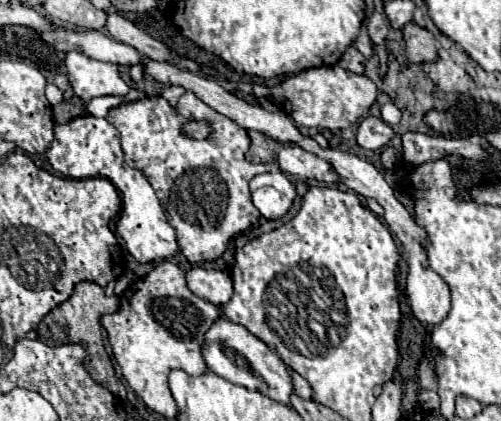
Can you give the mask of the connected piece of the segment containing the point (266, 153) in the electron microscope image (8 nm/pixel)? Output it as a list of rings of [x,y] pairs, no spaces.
[[[249,130],[249,136],[251,136],[251,148],[247,152],[247,160],[253,164],[273,162],[275,150],[279,148],[279,144],[275,140],[269,140],[269,136],[255,132],[255,130]]]

